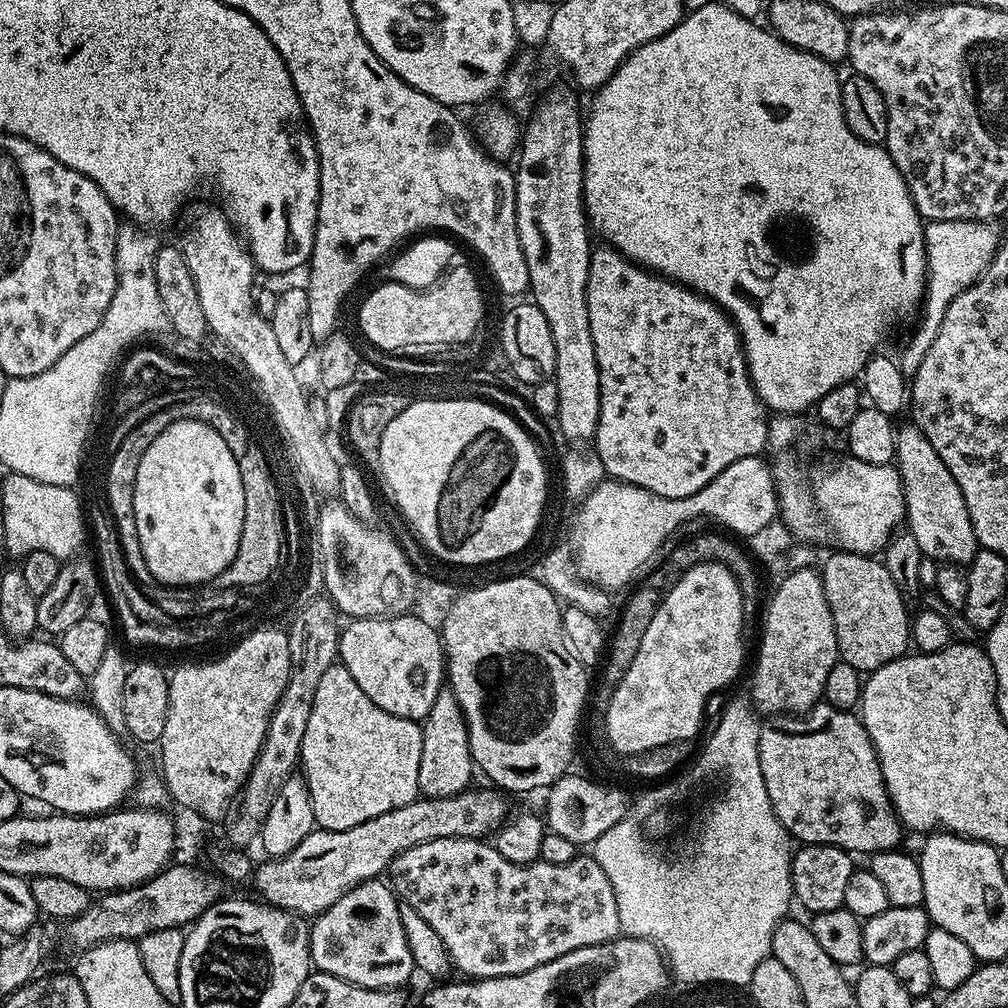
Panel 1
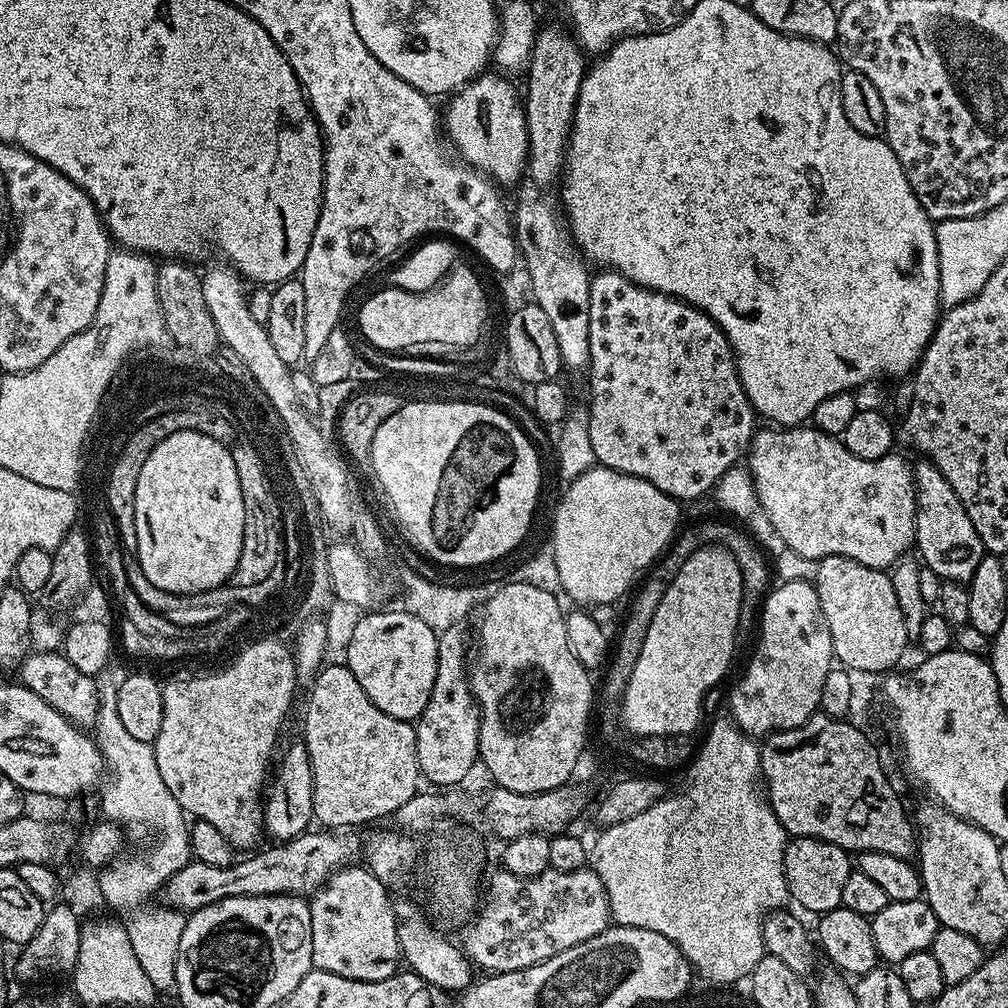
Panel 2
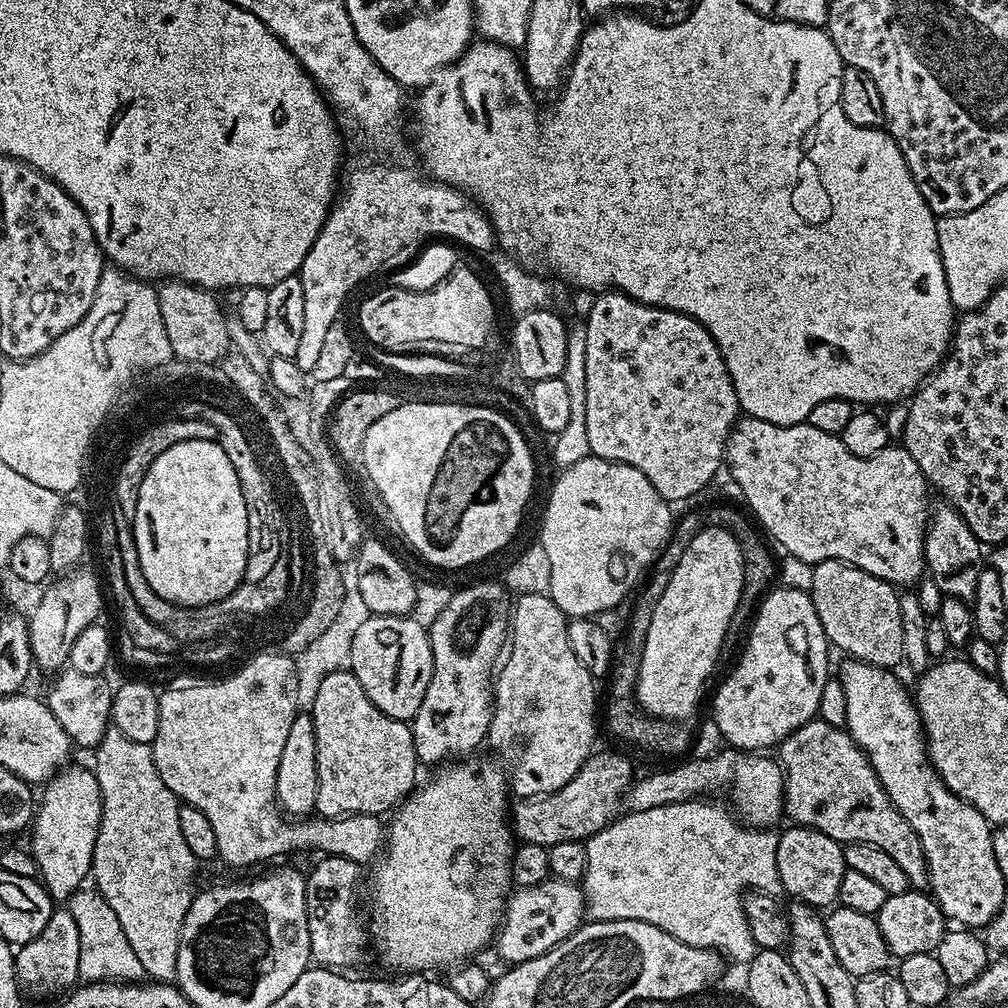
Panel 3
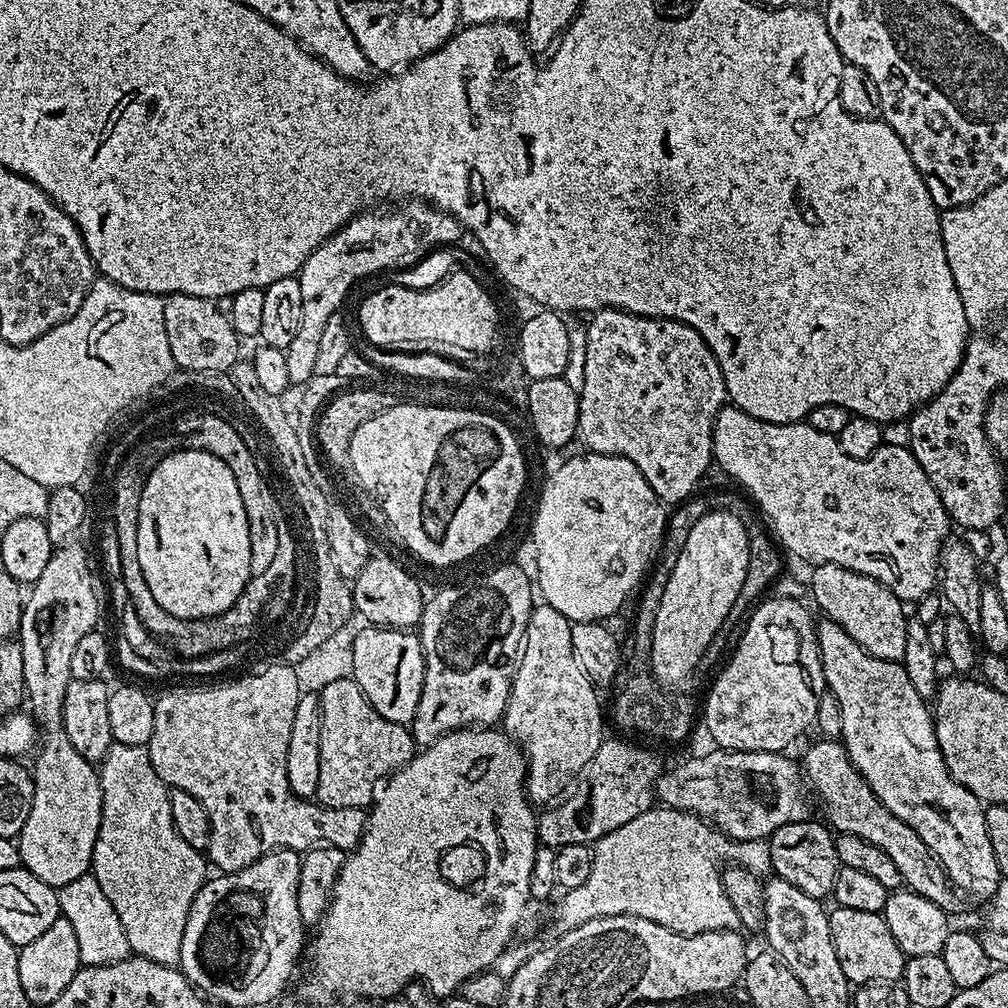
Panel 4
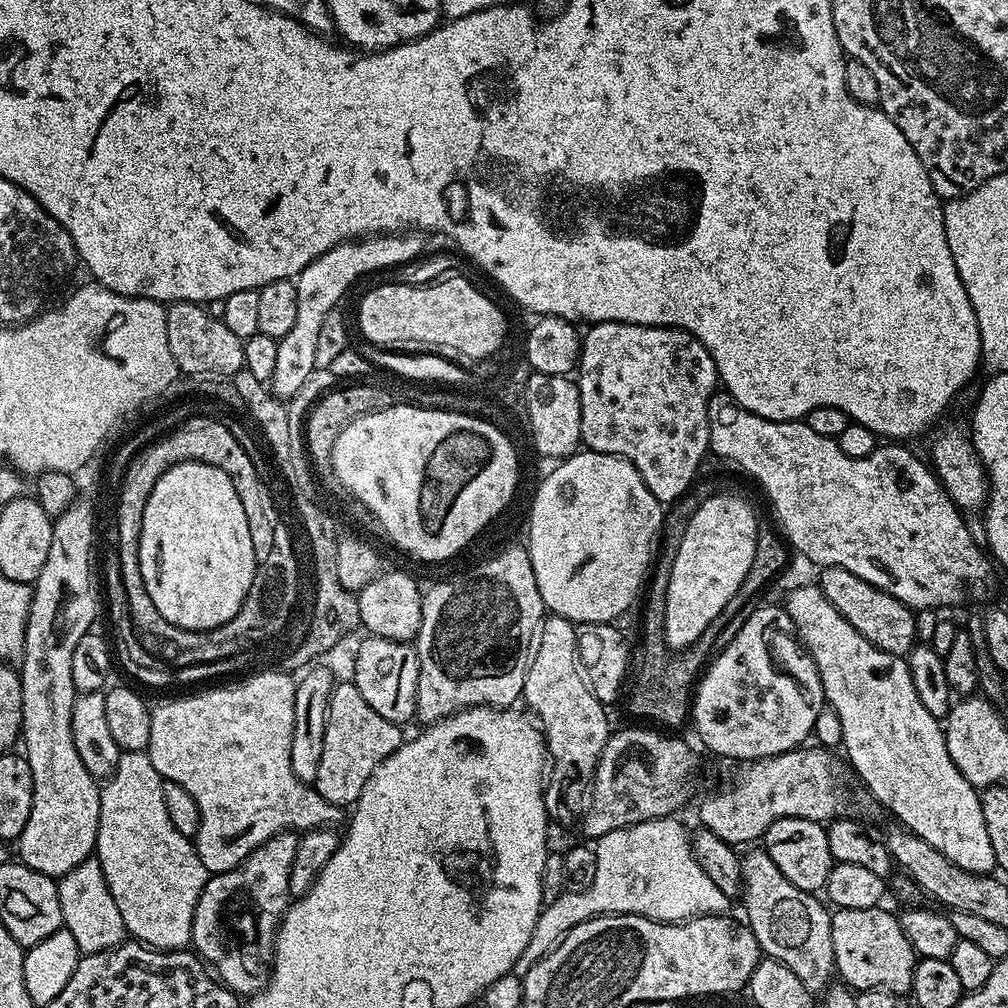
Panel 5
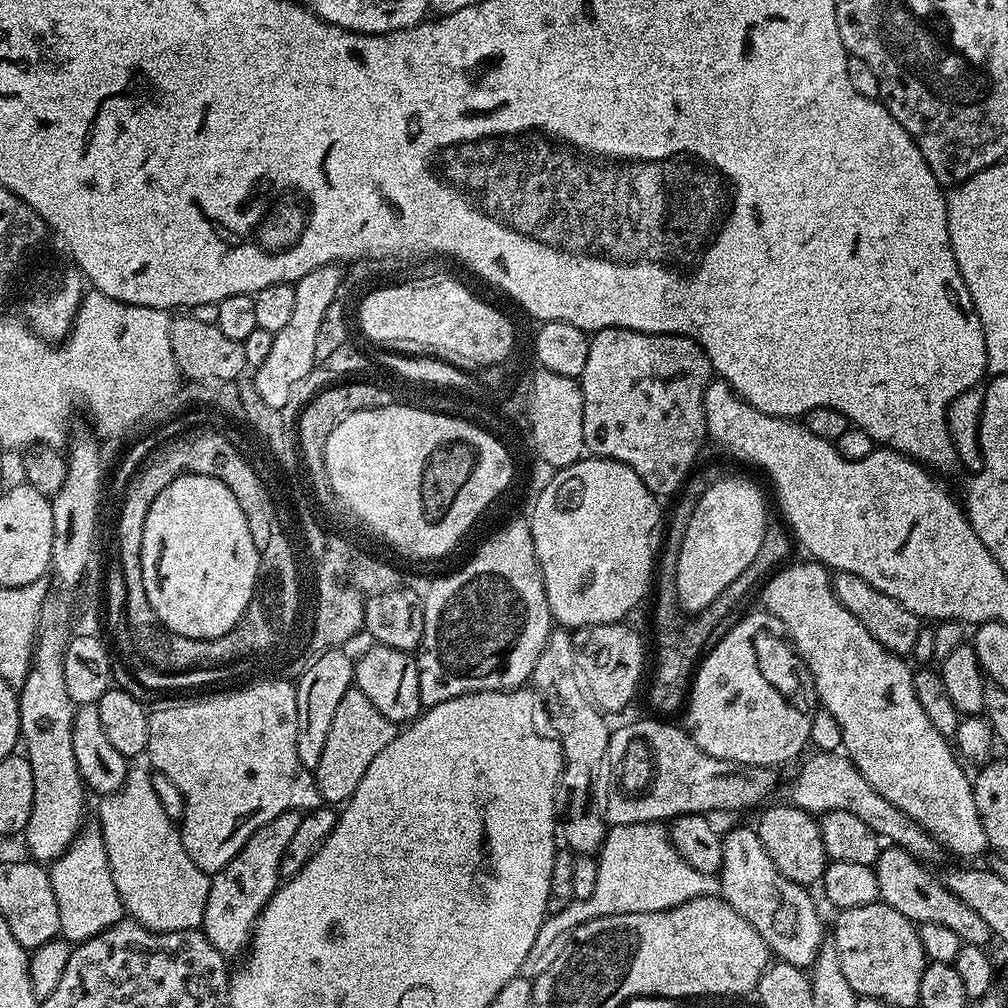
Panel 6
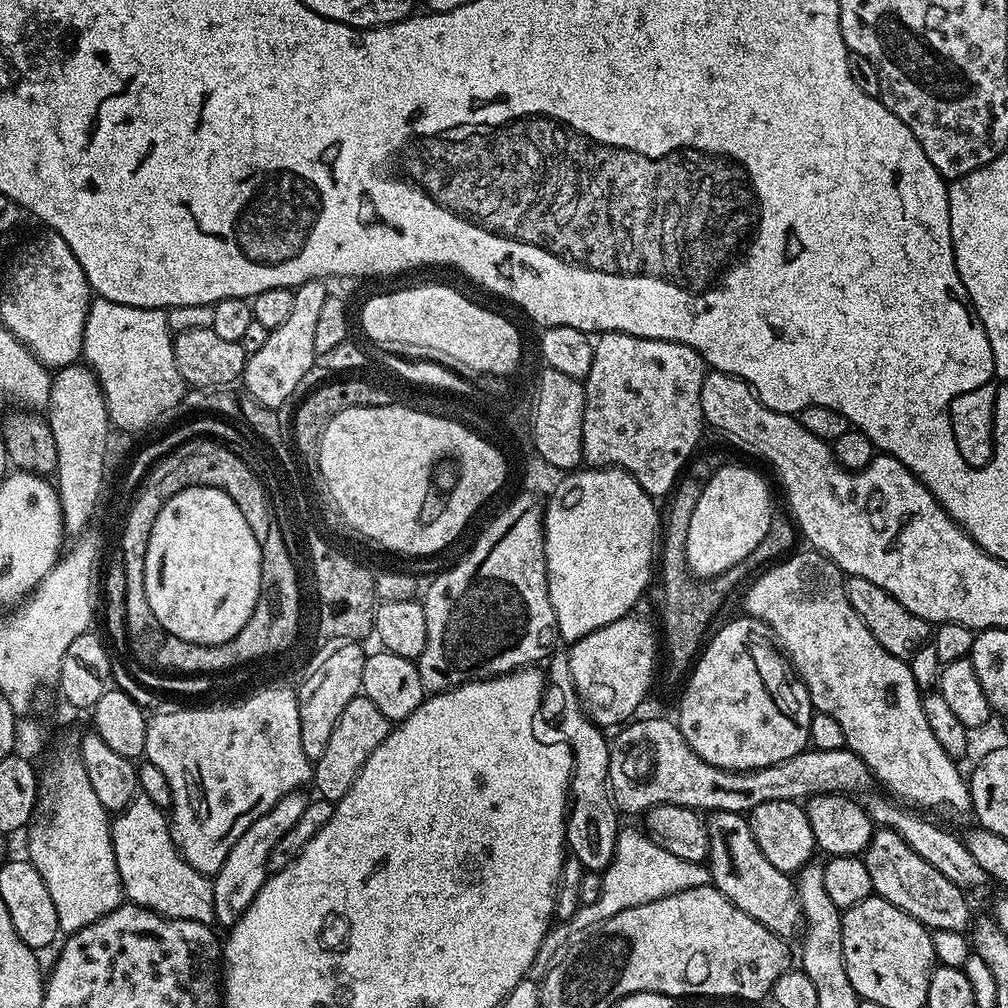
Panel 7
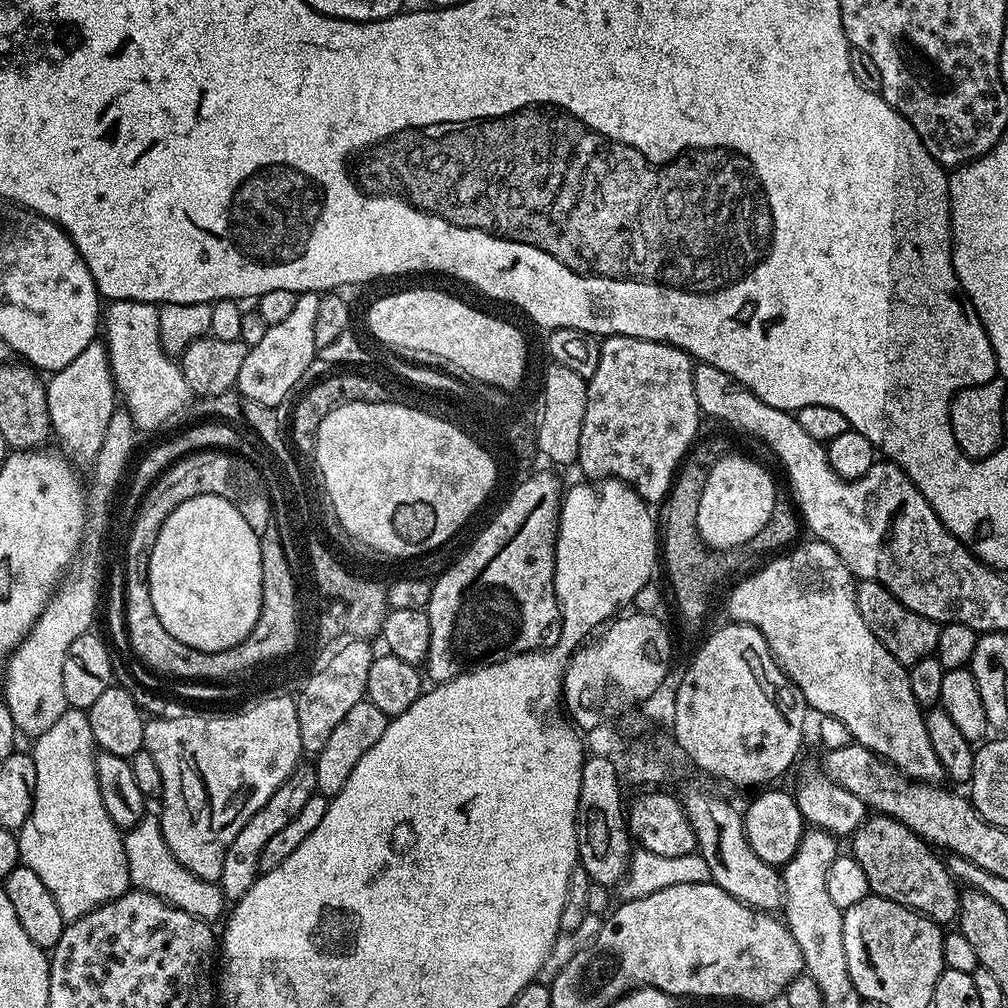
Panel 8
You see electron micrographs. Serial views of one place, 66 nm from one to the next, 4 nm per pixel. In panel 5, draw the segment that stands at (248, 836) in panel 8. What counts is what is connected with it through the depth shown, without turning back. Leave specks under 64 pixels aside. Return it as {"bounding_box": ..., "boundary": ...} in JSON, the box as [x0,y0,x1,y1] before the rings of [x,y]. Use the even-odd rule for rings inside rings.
{"bounding_box":[191,830,300,998],"boundary":[[[292,830],[274,834],[266,842],[262,842],[262,846],[255,848],[238,866],[209,875],[206,886],[198,898],[192,923],[191,947],[211,969],[215,979],[241,998],[255,996],[268,984],[272,958],[276,950],[276,929],[280,927],[280,921],[283,920],[290,903],[290,870],[294,866],[294,854],[298,854],[299,841],[300,836]]]}

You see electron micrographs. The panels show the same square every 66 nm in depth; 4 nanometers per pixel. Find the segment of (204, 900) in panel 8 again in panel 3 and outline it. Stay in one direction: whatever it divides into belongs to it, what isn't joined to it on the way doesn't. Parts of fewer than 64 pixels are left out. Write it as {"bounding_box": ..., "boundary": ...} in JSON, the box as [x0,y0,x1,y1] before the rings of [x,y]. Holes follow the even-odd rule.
{"bounding_box":[91,727,198,982],"boundary":[[[109,727],[100,745],[95,748],[94,756],[94,771],[98,786],[101,787],[101,826],[97,832],[97,841],[94,842],[91,883],[96,883],[93,884],[95,891],[106,898],[106,902],[110,902],[110,910],[118,914],[118,922],[122,922],[122,934],[126,934],[134,954],[138,954],[138,962],[142,962],[145,977],[156,982],[175,981],[180,931],[186,910],[190,910],[192,905],[192,879],[198,868],[198,862],[194,854],[190,854],[190,846],[186,846],[178,826],[181,801],[176,799],[170,786],[162,782],[162,774],[158,774],[158,766],[154,766],[152,745],[130,742],[126,734]]]}

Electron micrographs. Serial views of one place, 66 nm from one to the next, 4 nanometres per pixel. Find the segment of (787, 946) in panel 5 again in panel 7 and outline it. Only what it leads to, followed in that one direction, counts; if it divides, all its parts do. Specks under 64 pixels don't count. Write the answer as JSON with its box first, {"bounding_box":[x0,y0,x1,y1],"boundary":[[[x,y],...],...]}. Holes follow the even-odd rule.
{"bounding_box":[706,812,804,937],"boundary":[[[714,812],[707,817],[710,850],[706,867],[711,883],[742,914],[750,914],[754,922],[762,922],[766,930],[776,936],[799,937],[804,924],[800,909],[800,899],[796,893],[793,877],[778,870],[766,859],[766,854],[758,850],[754,834],[748,825],[748,816],[738,812]]]}

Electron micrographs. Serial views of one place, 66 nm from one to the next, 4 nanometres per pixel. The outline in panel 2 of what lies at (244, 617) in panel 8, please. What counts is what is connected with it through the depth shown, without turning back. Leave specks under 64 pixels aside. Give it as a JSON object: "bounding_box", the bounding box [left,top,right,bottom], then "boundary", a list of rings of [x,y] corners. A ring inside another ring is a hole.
{"bounding_box":[134,432,246,596],"boundary":[[[180,432],[165,436],[162,442],[158,442],[149,450],[146,462],[142,466],[142,474],[138,474],[138,486],[134,490],[134,526],[142,574],[146,574],[146,578],[150,578],[150,582],[158,586],[158,590],[170,590],[179,596],[193,596],[195,592],[212,592],[215,588],[221,588],[234,574],[240,561],[245,522],[246,510],[242,502],[242,486],[238,482],[238,470],[234,470],[234,458],[229,445],[218,442],[213,437],[207,437],[205,433]]]}

